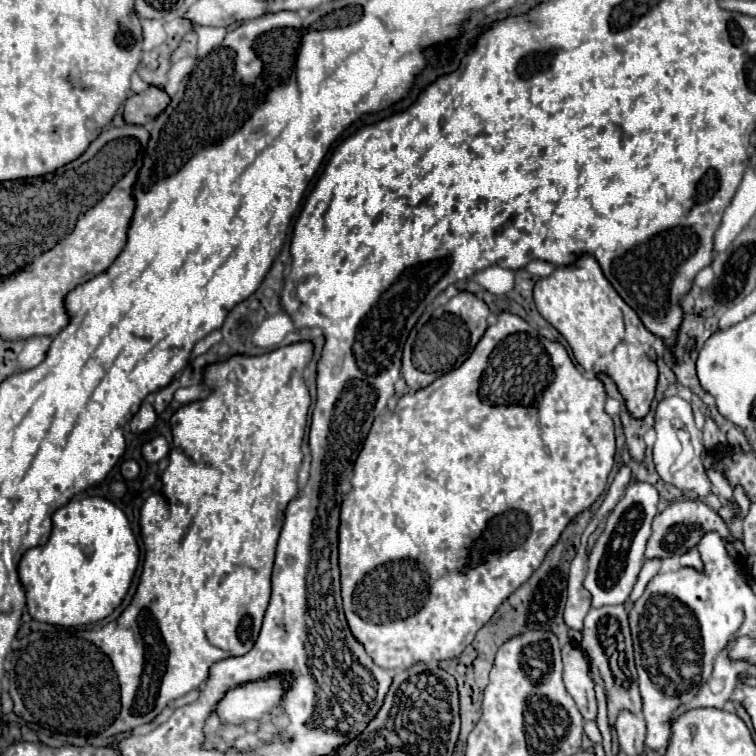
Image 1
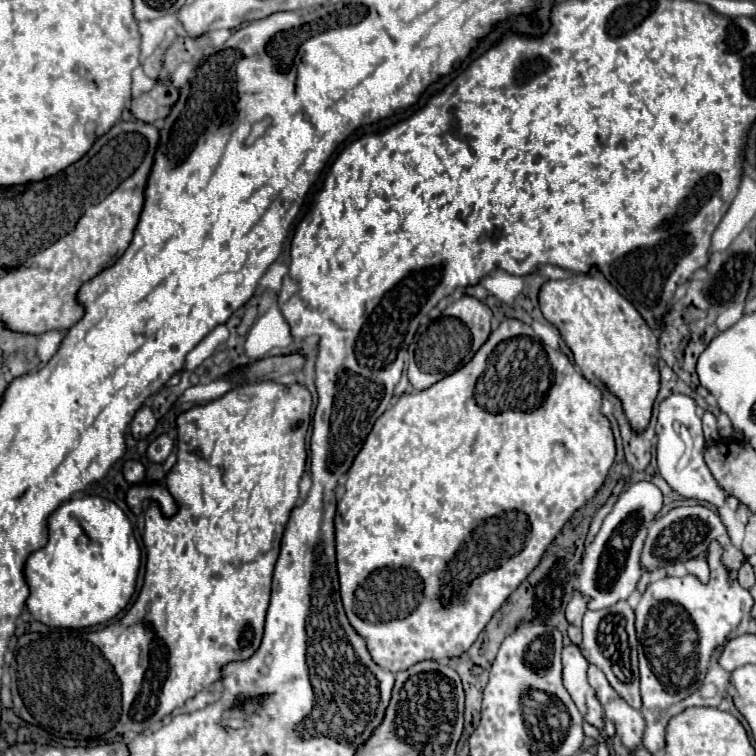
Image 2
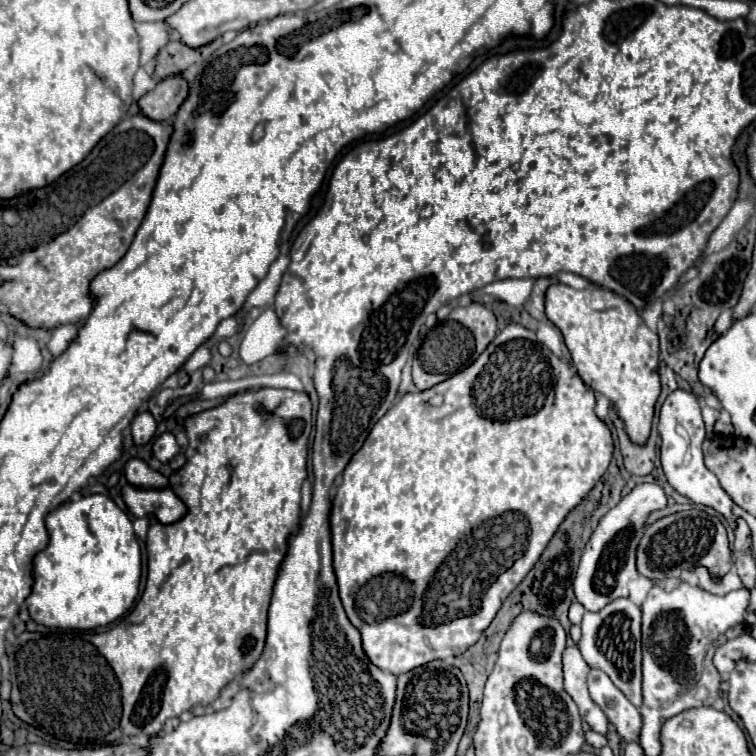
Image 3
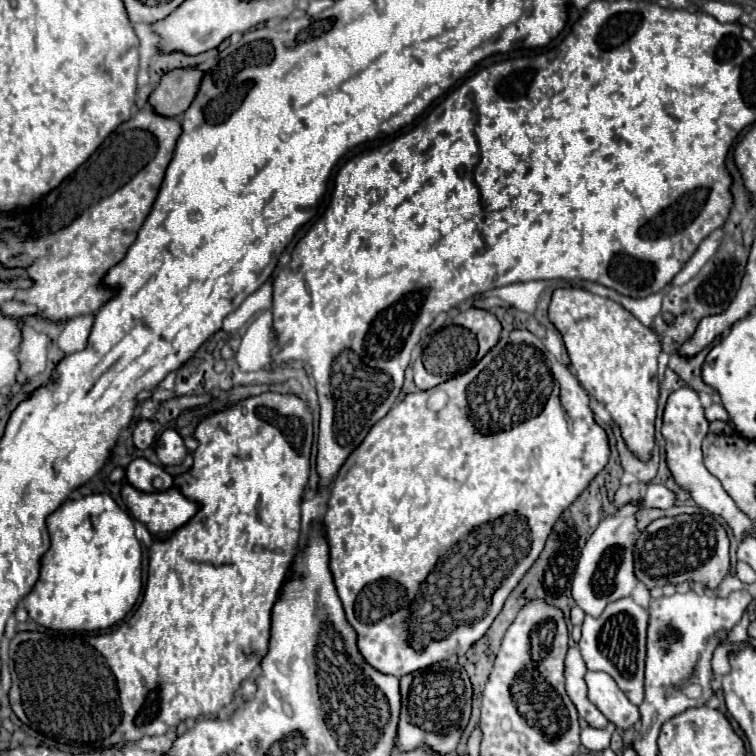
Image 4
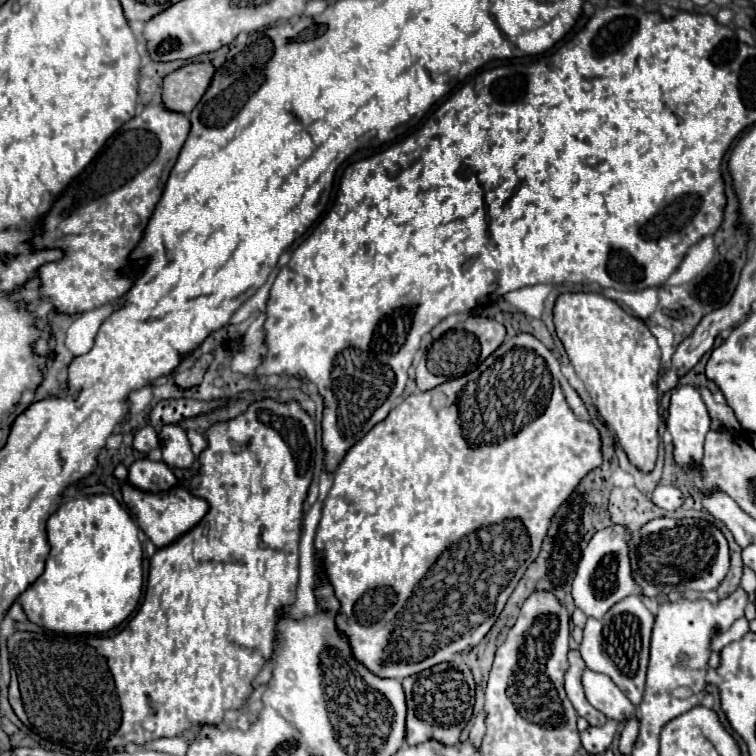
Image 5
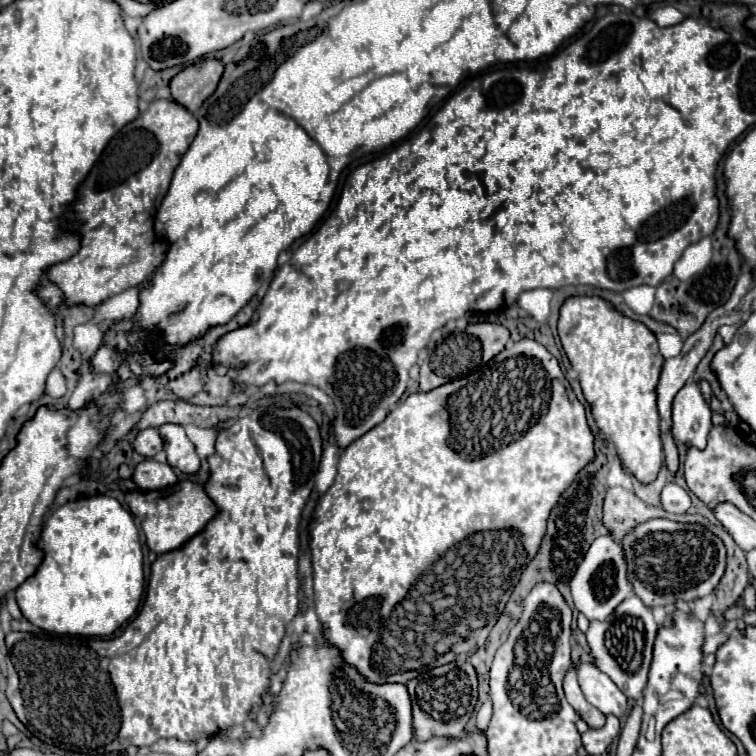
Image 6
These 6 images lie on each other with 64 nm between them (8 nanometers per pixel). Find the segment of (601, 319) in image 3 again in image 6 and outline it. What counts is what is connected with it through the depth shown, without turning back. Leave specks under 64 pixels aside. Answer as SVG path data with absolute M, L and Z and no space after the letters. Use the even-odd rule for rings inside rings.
M570 296L560 306L558 336L572 368L578 372L582 392L592 406L602 436L612 440L622 464L640 482L652 482L664 460L656 408L656 384L664 358L658 352L654 332L620 314L600 296Z

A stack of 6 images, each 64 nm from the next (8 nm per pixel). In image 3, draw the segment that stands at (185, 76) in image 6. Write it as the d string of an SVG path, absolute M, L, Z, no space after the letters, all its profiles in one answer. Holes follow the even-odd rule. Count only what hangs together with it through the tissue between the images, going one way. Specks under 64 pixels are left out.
M180 76L164 78L162 82L156 84L154 90L146 92L140 100L138 106L144 116L156 122L170 122L188 96L188 82L182 80Z

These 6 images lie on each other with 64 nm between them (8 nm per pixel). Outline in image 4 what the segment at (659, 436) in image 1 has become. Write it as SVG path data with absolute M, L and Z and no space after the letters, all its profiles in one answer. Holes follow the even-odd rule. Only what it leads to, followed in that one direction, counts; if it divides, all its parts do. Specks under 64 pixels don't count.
M688 386L672 392L668 396L664 416L662 416L662 436L666 440L666 464L672 474L672 480L682 490L686 490L700 508L704 508L716 516L722 516L724 522L732 528L734 536L738 540L742 540L742 532L752 532L752 522L744 512L738 510L734 500L722 488L720 480L716 480L716 476L712 476L706 470L706 466L702 462L702 450L700 450L700 444L706 434L708 434L708 420L704 418L704 408L700 404L698 394Z

